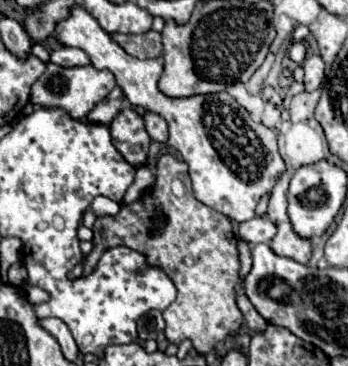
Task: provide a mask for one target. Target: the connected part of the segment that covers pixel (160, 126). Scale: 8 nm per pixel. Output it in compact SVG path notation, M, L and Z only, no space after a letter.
M146 111L144 123L146 123L146 131L152 137L152 141L166 141L168 139L168 123L158 113Z

